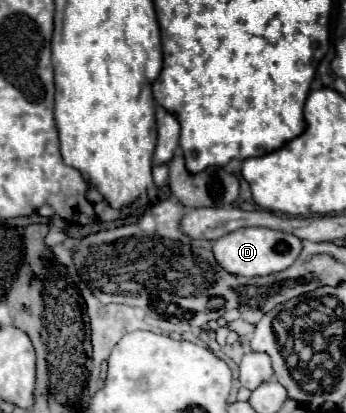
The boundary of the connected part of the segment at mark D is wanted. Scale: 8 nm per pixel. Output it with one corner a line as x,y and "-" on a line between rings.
258,226
258,228
242,228
218,238
218,242
212,244
212,250
218,262
222,262
222,268
230,270
232,274
268,276
286,270
298,258
298,254
302,252
302,240
282,230

